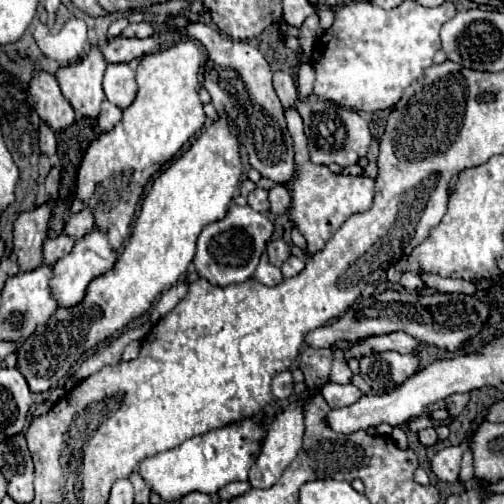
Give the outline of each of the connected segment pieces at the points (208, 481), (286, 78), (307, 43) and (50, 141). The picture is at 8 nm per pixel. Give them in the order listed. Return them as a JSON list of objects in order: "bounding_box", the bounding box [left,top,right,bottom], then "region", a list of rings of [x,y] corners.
[{"bounding_box":[139,418,267,500],"region":[[[247,418],[237,424],[209,430],[207,434],[191,436],[177,448],[161,452],[141,462],[139,474],[149,484],[151,492],[157,492],[163,500],[179,500],[191,492],[215,494],[223,486],[239,480],[247,480],[255,462],[255,454],[261,450],[261,440],[267,432],[265,422]]]},{"bounding_box":[273,70,297,110],"region":[[[277,70],[277,72],[273,74],[273,86],[275,86],[275,92],[277,92],[283,108],[285,108],[285,110],[295,108],[295,104],[297,104],[297,88],[295,88],[293,78],[291,78],[287,72]]]},{"bounding_box":[299,14,319,62],"region":[[[313,14],[305,18],[303,26],[299,28],[301,36],[299,36],[299,42],[301,42],[301,54],[299,54],[299,62],[309,62],[311,58],[311,50],[313,50],[313,40],[317,38],[317,30],[319,30],[319,16]]]},{"bounding_box":[39,124,55,156],"region":[[[41,124],[41,128],[39,128],[39,148],[47,156],[55,154],[55,134],[47,124]]]}]

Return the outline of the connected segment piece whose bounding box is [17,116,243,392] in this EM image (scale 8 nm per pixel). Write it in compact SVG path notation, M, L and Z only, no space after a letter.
M219 116L185 154L173 160L169 168L153 180L151 190L143 200L133 236L115 266L89 284L81 304L59 308L47 320L47 326L37 326L35 334L21 342L17 348L17 368L27 378L31 392L45 392L61 384L89 348L147 312L161 290L171 288L181 280L195 256L199 232L227 214L239 188L241 172L243 164L237 132L229 126L227 116Z

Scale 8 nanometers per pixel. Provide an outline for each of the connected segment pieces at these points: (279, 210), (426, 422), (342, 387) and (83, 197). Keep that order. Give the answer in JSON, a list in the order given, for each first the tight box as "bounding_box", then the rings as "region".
[{"bounding_box":[269,186,291,216],"region":[[[277,186],[273,190],[269,190],[269,204],[271,204],[271,214],[275,216],[285,216],[285,212],[291,206],[291,196],[287,192],[285,186]]]},{"bounding_box":[407,418,449,432],"region":[[[415,418],[415,420],[411,420],[411,422],[407,422],[407,428],[411,430],[411,432],[419,432],[419,430],[423,430],[423,428],[429,428],[429,426],[439,426],[439,424],[449,424],[449,420],[433,420],[433,418]]]},{"bounding_box":[323,384,361,408],"region":[[[325,384],[323,386],[323,398],[327,400],[327,404],[331,408],[343,408],[343,406],[349,406],[353,402],[357,402],[361,398],[361,390],[353,384]]]},{"bounding_box":[71,40,205,250],"region":[[[193,40],[143,56],[137,68],[139,92],[135,102],[123,110],[123,120],[113,130],[91,142],[87,154],[83,156],[71,212],[91,208],[95,228],[109,238],[109,246],[113,250],[119,250],[129,236],[135,208],[145,184],[197,130],[203,128],[205,112],[197,94],[197,74],[201,62],[201,48]]]}]

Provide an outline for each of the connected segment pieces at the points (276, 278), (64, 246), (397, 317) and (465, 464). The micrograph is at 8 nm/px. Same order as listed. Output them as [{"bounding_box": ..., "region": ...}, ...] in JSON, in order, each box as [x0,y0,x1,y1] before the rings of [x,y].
[{"bounding_box":[253,254,283,286],"region":[[[263,254],[263,256],[261,256],[261,262],[259,262],[257,272],[255,272],[255,276],[253,276],[253,278],[255,278],[255,280],[259,280],[261,284],[265,284],[265,286],[273,286],[273,284],[279,284],[279,282],[283,280],[281,270],[269,262],[267,254]]]},{"bounding_box":[43,234,73,266],"region":[[[65,234],[45,240],[45,244],[43,244],[43,260],[45,260],[45,264],[53,266],[59,258],[69,254],[71,248],[73,248],[73,240],[69,240],[69,236],[65,236]]]},{"bounding_box":[307,292,489,352],"region":[[[395,292],[373,294],[371,298],[353,304],[345,316],[329,326],[321,326],[307,336],[311,348],[331,348],[339,340],[359,342],[371,336],[383,336],[391,332],[407,332],[419,342],[433,344],[437,348],[457,352],[467,340],[477,336],[489,318],[489,306],[467,294],[417,294],[417,292]]]},{"bounding_box":[459,450,473,482],"region":[[[467,450],[467,452],[463,454],[461,476],[459,476],[459,480],[461,480],[461,482],[467,482],[467,480],[471,480],[471,478],[473,478],[473,456],[471,456],[471,452]]]}]

